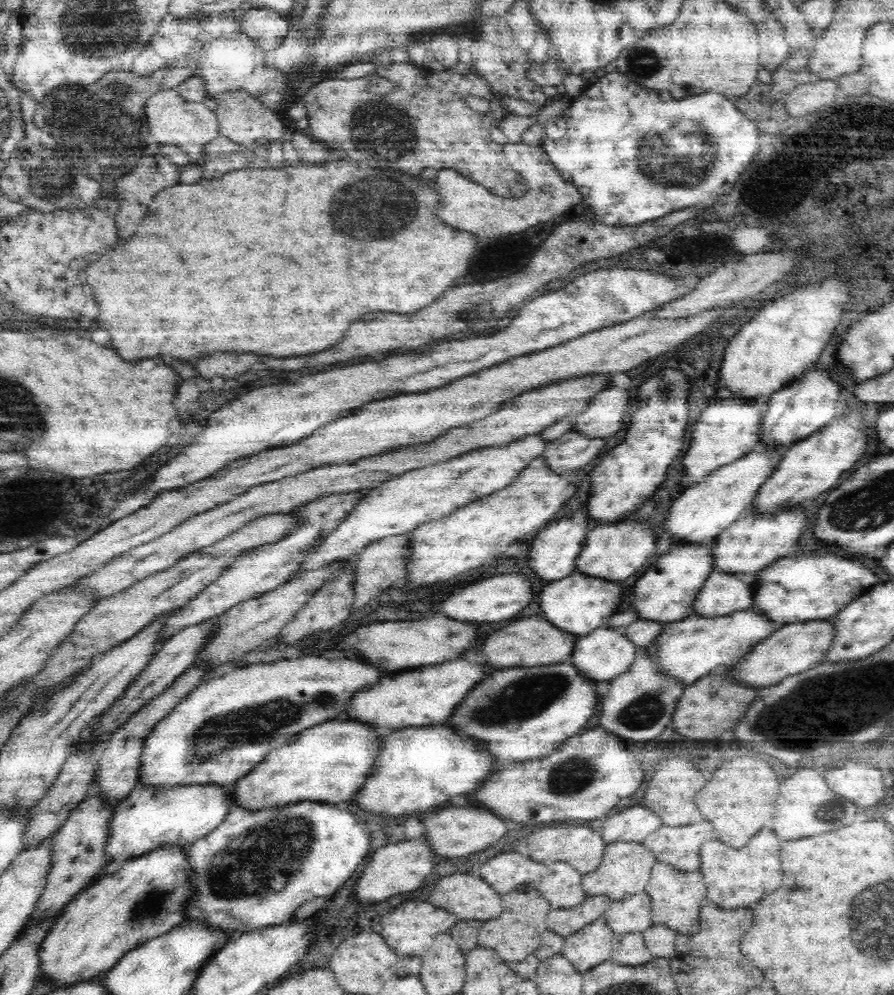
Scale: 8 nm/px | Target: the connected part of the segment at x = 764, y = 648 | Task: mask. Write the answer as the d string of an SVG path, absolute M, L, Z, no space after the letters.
M831 619L784 624L776 632L772 632L766 640L762 640L758 646L754 646L744 660L722 671L731 674L739 684L754 688L770 687L783 681L784 678L804 673L824 662L826 652L834 642L834 634L836 629Z

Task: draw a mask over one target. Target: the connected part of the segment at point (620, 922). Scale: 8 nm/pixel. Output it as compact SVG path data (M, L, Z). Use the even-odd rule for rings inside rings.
M645 890L613 901L603 914L614 934L642 932L653 925L651 898Z

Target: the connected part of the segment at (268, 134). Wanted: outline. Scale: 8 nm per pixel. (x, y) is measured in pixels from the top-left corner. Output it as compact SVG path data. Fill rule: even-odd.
M222 92L214 96L214 113L219 124L219 134L243 145L246 149L258 144L270 144L279 142L286 128L282 123L283 117L276 115L272 110L264 108L264 105L248 96L246 92Z

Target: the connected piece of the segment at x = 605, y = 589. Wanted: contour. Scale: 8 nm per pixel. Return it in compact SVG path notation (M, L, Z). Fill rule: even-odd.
M578 570L558 582L548 584L540 594L540 608L544 617L562 630L568 630L577 636L587 635L607 625L610 616L617 613L622 600L622 586L590 575L578 574Z

